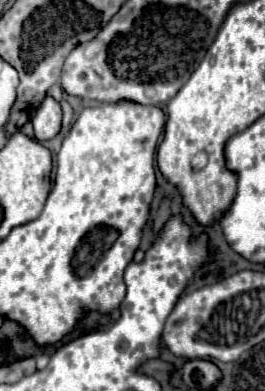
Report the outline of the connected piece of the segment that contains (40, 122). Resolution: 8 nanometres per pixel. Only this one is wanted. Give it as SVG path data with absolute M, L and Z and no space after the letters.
M46 97L42 105L36 109L32 123L34 123L34 137L38 141L52 139L60 131L62 121L62 109L60 103L54 97Z

